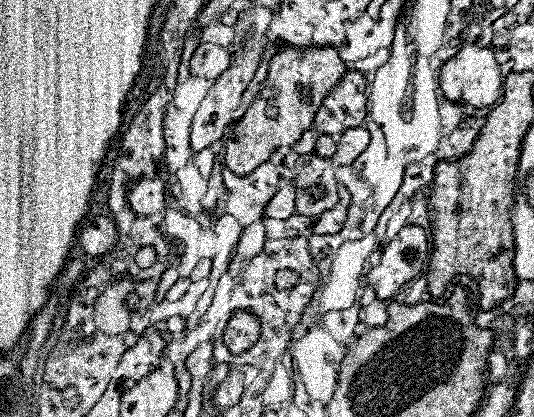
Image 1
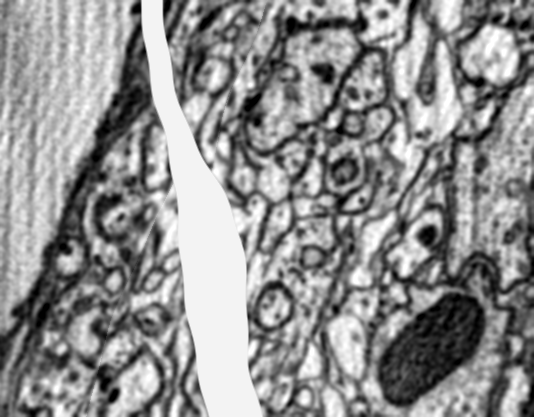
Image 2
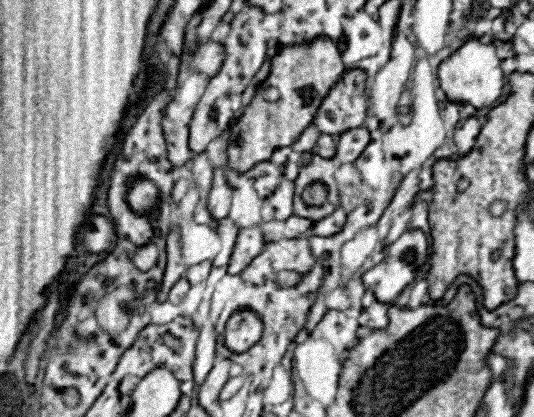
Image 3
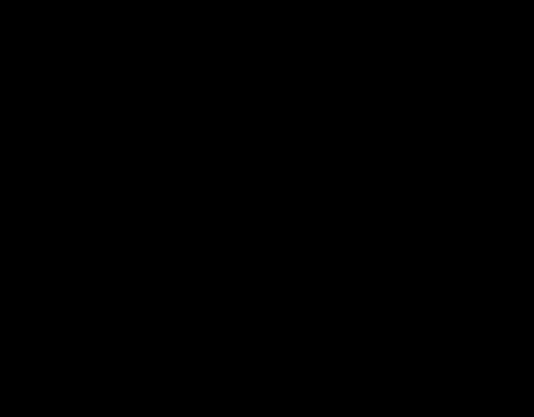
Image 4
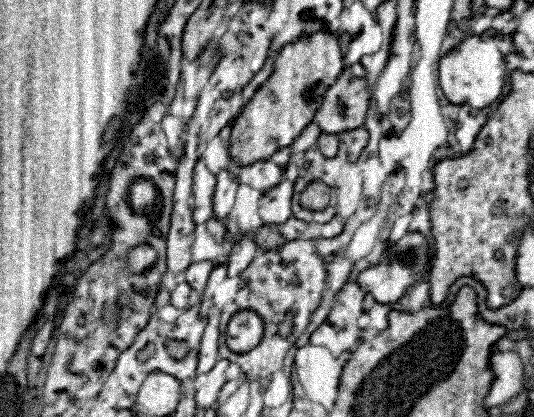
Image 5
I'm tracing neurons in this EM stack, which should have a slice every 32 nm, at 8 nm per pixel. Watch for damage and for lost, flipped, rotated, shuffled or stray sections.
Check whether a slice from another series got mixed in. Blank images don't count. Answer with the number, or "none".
none

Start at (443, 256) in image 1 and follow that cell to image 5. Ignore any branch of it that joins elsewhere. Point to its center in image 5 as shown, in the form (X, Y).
(471, 242)

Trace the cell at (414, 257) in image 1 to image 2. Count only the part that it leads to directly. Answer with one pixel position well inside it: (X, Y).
(421, 240)

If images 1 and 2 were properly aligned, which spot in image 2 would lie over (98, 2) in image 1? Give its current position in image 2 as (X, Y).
(78, 23)

